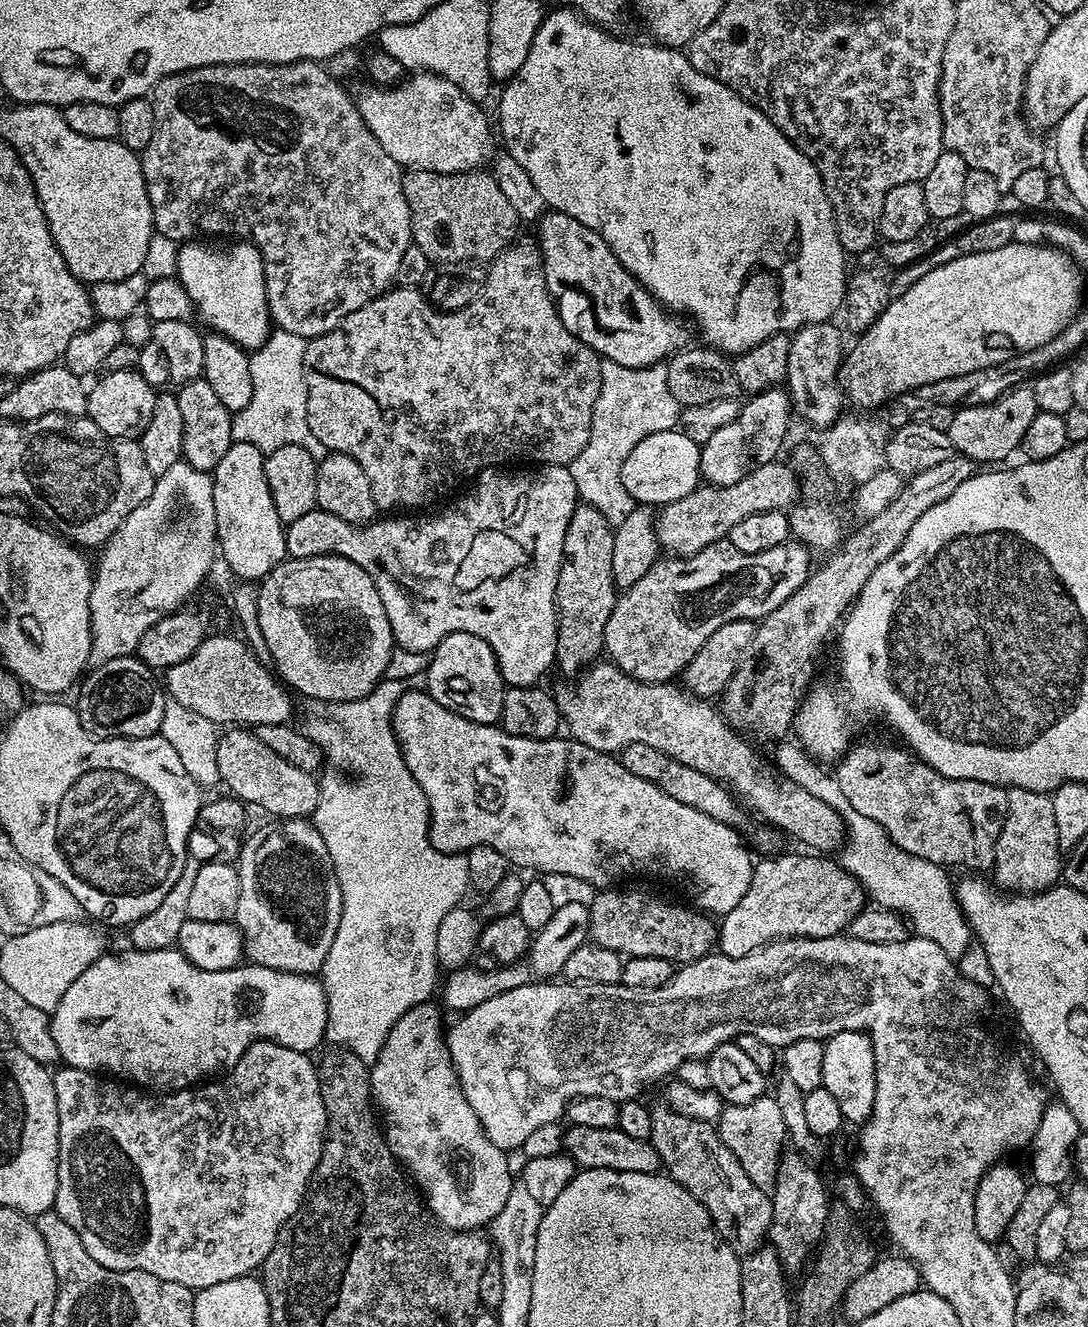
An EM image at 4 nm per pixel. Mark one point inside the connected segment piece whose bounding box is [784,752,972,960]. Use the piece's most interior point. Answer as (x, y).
(921, 890)

